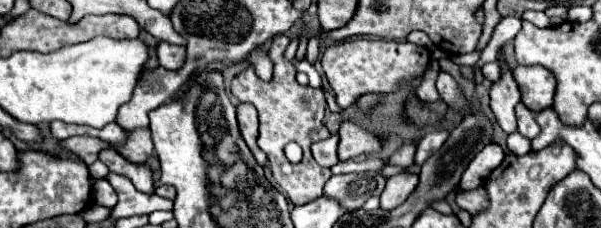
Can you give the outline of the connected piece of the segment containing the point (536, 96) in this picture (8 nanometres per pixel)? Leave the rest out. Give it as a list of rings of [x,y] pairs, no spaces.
[[[538,65],[534,67],[516,67],[512,71],[514,81],[520,87],[522,93],[522,103],[538,113],[544,111],[552,105],[552,97],[554,97],[554,75],[548,69],[542,69]]]

